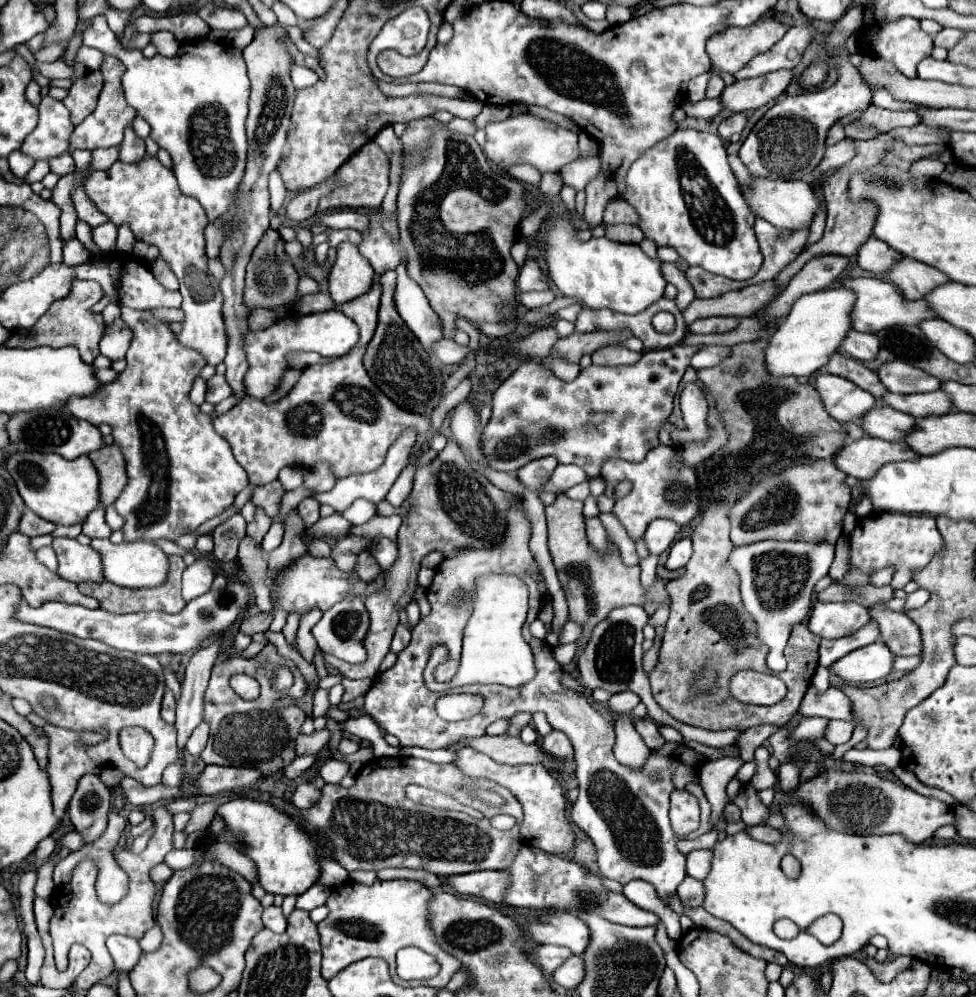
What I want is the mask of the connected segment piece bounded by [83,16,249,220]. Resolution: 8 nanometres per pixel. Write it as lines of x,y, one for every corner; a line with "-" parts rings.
105,16
91,18
89,28
83,32
83,46
97,48
109,56
115,56
127,66
127,72
123,74
123,90
127,102
151,124
151,138
171,154
173,174
177,176
179,190
185,196
197,198
201,206
207,208
209,220
215,220
227,212
227,208
231,208
231,196
235,196
247,164
245,118
249,102
249,78
241,50
203,38
182,44
175,58
165,58
159,54
153,58
143,58
141,52
125,50
121,46
113,30
107,26

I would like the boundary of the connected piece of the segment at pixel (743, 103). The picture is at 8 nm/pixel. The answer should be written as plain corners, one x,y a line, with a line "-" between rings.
779,70
765,76
739,80
731,86
727,86
721,94
721,102
725,106
725,112
741,112
741,110
757,110
771,100
779,98
785,88
791,84
793,72
791,70

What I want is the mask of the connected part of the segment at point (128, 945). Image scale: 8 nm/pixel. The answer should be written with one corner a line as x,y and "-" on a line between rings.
111,936
107,940
107,948
115,960
115,972
131,972
131,968
137,964
139,956
143,954
139,940
131,936

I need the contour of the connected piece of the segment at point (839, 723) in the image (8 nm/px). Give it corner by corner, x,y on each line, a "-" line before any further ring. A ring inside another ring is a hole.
829,720
827,724
827,732
825,732
825,738
831,742
831,744
845,744
849,738
851,738
851,732
853,732
853,724
851,722
843,722
843,720

